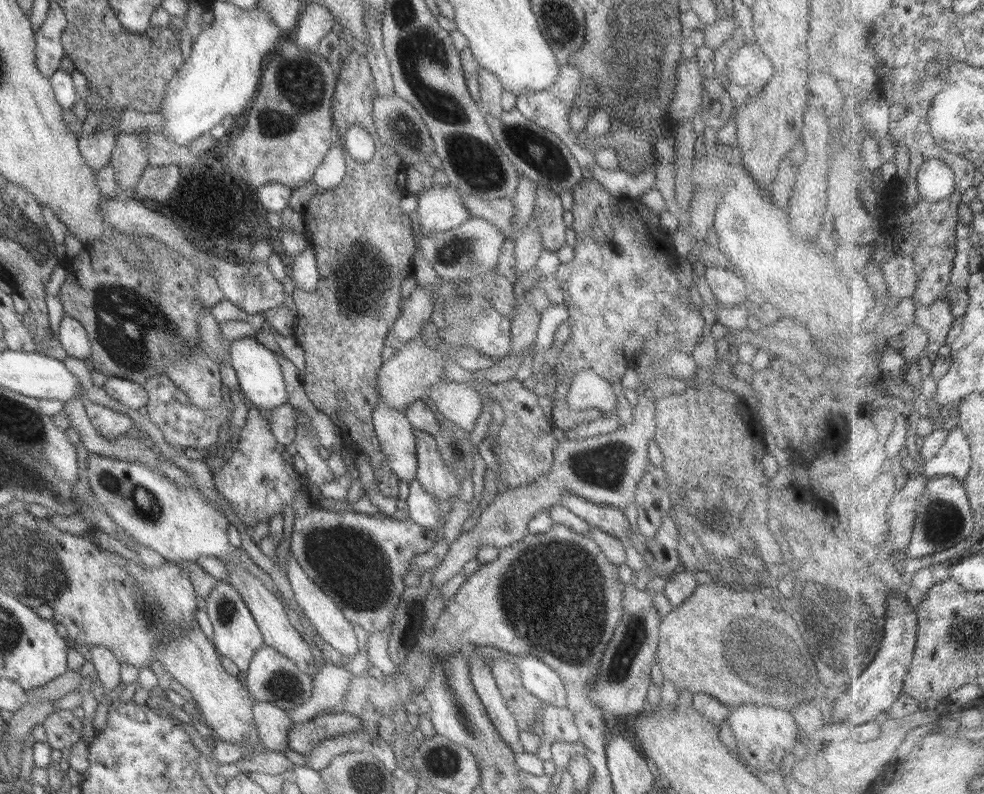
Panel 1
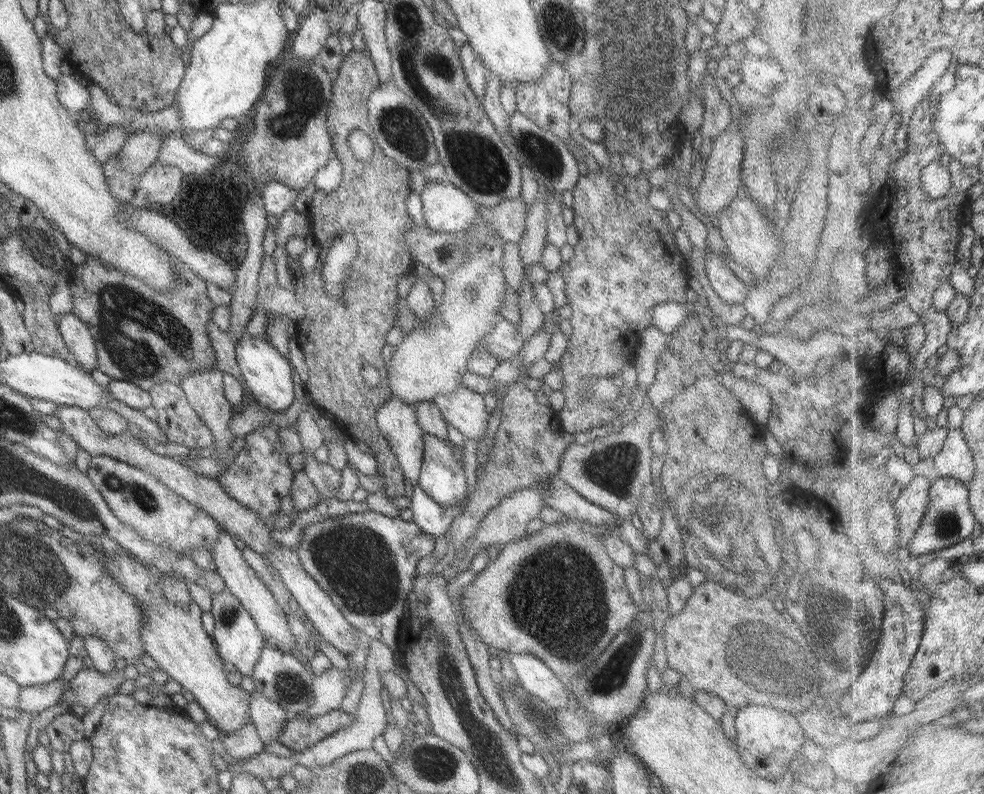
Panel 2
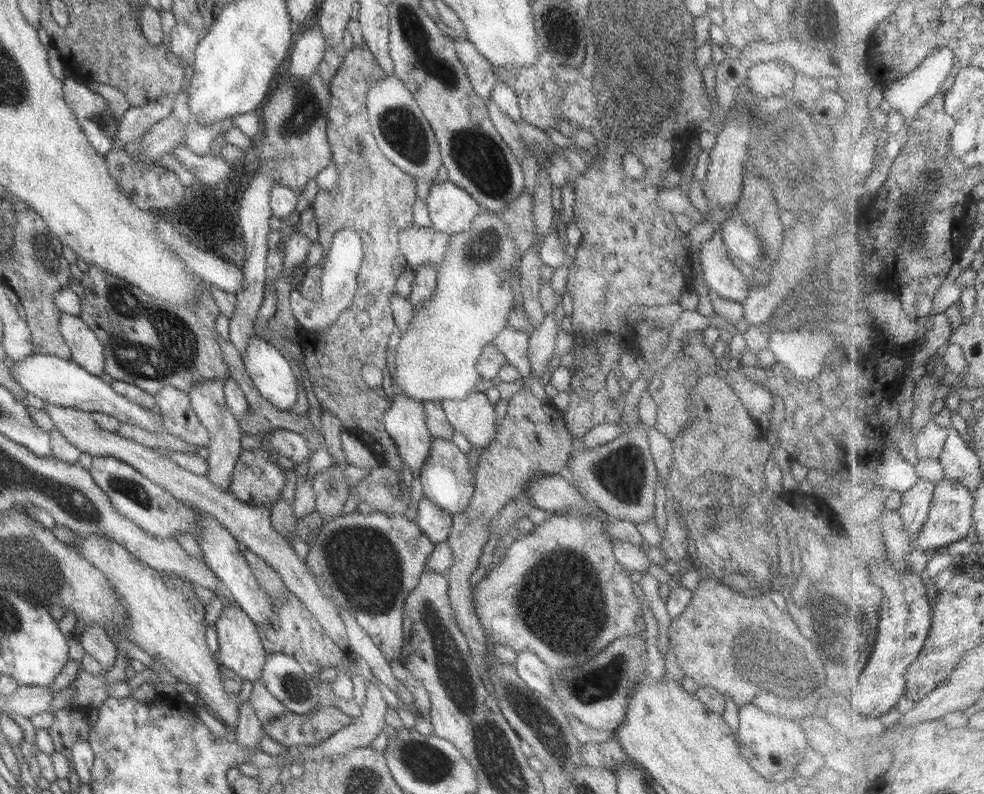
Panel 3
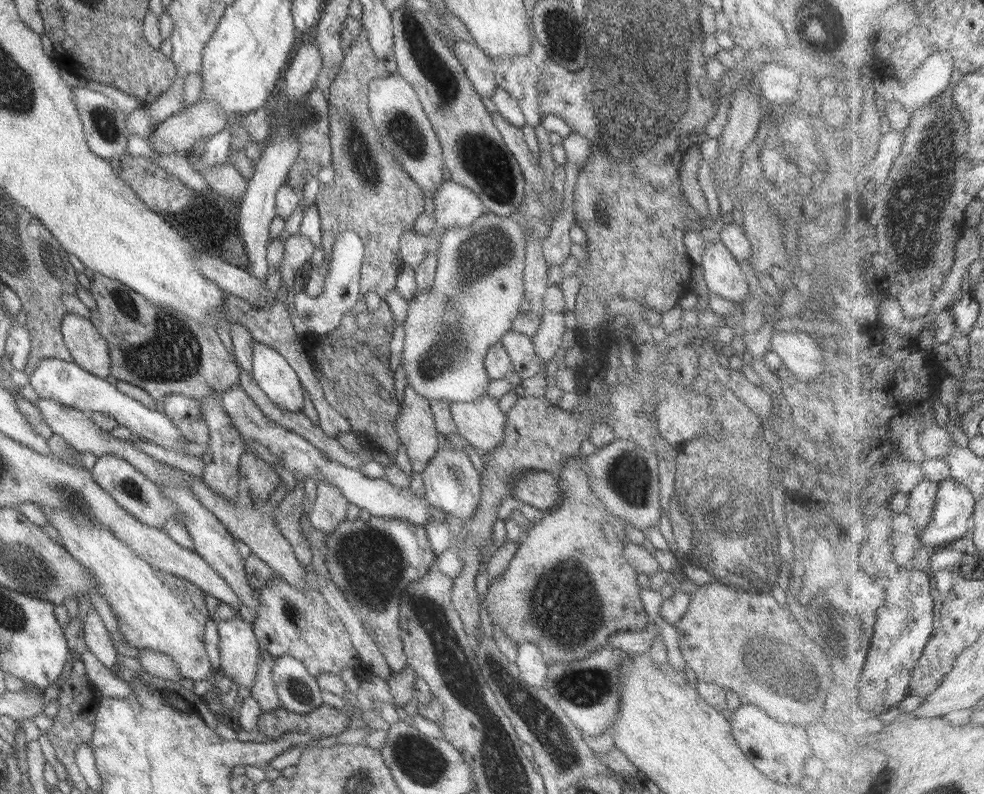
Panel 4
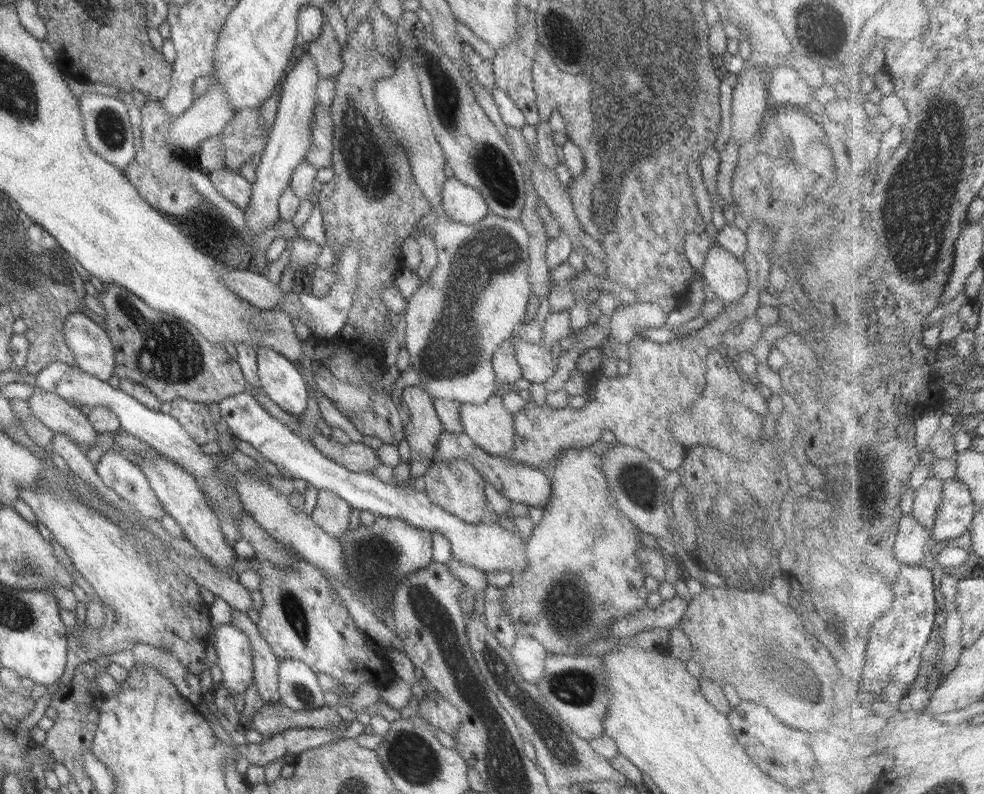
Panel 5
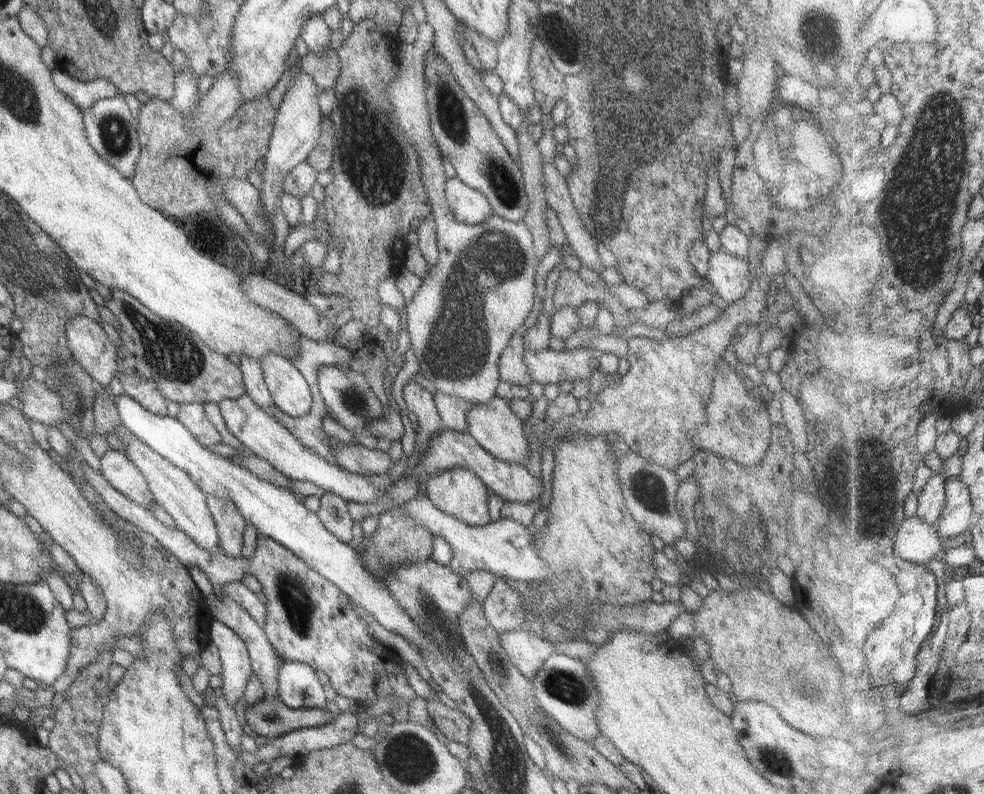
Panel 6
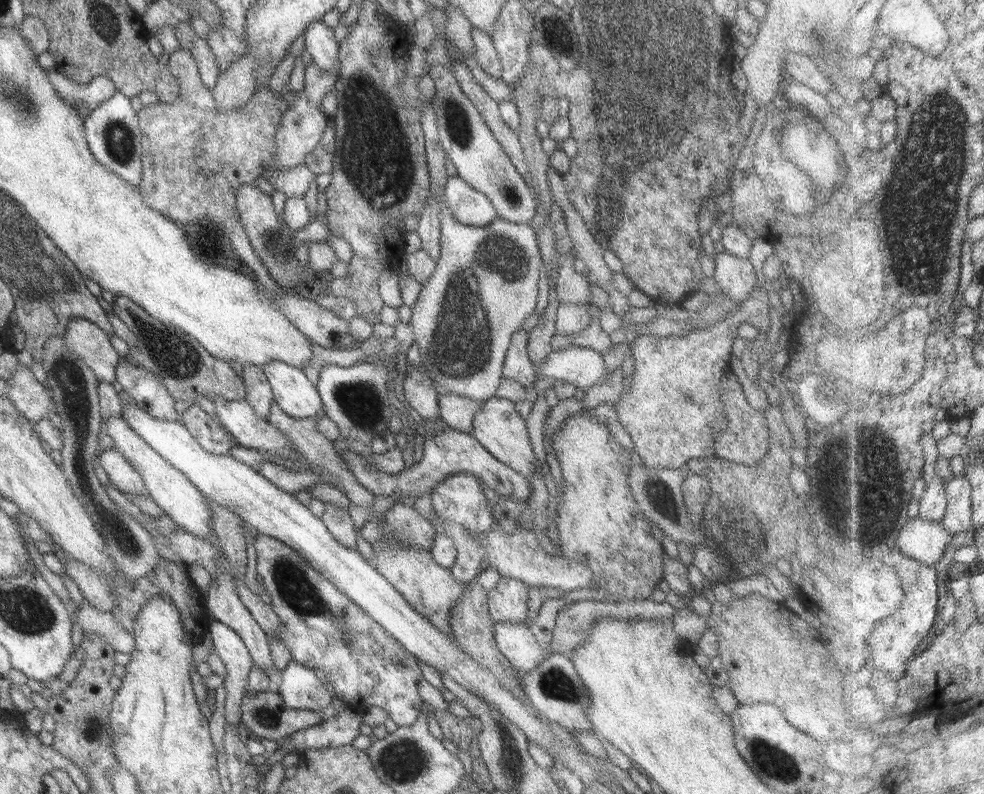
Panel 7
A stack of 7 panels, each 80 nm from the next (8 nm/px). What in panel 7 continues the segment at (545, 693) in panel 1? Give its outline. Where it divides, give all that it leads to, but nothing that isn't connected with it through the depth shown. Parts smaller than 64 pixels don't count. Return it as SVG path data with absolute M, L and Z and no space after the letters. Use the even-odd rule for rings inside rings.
M495 623L492 627L493 642L497 650L505 657L509 666L519 674L531 670L537 663L540 663L549 655L547 652L551 653L550 643L546 650L542 649L524 623Z

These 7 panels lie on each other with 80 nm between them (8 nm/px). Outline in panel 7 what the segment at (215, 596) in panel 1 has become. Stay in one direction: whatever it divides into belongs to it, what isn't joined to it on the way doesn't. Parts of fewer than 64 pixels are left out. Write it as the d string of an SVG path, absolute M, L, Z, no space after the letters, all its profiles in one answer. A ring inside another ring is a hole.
M220 622L208 626L212 650L221 659L225 669L222 687L225 689L224 724L237 729L240 722L240 702L246 695L246 676L253 666L248 650L237 633Z

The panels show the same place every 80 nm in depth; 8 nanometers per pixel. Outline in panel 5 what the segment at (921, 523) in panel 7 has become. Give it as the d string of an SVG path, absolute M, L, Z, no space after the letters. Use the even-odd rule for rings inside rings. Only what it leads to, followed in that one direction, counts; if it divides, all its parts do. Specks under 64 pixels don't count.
M913 515L902 517L894 544L897 560L909 566L921 565L931 555L933 546L939 547L930 529L924 527Z

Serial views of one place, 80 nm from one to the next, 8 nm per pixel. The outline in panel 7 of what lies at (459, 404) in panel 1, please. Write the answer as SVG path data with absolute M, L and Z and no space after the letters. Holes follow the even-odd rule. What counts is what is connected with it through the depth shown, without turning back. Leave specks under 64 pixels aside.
M495 396L488 398L481 402L479 411L473 415L473 421L471 421L472 430L470 434L475 440L489 453L493 458L501 461L505 466L508 466L513 472L520 474L528 479L532 475L532 472L536 472L538 468L537 461L533 456L531 445L527 436L526 424L520 418L517 412L514 410L514 403L504 398L497 398Z

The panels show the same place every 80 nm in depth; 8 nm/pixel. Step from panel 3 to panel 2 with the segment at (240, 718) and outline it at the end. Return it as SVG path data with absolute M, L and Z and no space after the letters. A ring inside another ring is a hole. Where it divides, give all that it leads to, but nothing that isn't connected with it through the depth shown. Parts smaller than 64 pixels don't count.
M247 719L235 732L226 735L219 743L223 754L228 754L231 760L247 760L252 755L257 755L263 748L251 719Z

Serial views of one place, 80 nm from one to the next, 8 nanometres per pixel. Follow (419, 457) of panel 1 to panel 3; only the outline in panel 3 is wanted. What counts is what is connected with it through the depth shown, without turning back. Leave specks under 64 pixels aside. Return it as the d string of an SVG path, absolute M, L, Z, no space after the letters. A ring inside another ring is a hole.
M432 438L429 454L419 473L423 497L450 515L459 514L466 509L473 494L473 477L474 471L469 467L465 453L451 440Z

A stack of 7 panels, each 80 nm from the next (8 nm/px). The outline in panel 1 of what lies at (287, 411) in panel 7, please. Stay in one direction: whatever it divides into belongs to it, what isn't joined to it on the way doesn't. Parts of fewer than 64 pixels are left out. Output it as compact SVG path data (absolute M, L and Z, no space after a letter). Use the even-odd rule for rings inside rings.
M250 336L241 339L233 339L227 346L227 356L230 358L229 364L237 377L244 400L256 409L271 411L283 404L287 404L288 396L283 384L281 367L275 353L267 350L265 346L259 344Z

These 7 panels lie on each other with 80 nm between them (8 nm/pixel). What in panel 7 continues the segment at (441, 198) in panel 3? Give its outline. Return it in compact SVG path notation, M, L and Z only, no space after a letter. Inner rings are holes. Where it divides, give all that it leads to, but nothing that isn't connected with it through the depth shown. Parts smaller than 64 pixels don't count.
M457 175L446 180L442 200L452 217L461 225L485 226L498 218L490 200L484 194L473 190L473 187Z

